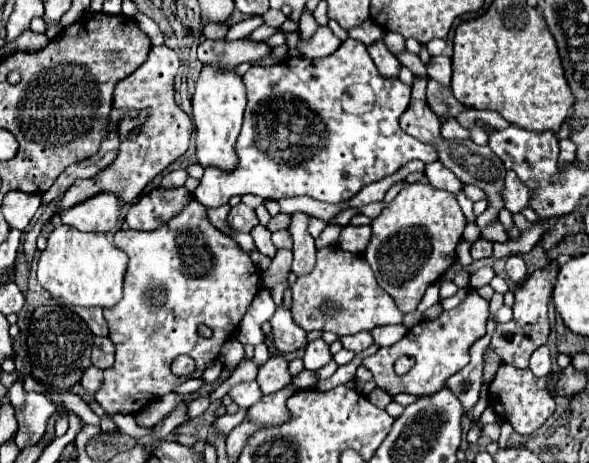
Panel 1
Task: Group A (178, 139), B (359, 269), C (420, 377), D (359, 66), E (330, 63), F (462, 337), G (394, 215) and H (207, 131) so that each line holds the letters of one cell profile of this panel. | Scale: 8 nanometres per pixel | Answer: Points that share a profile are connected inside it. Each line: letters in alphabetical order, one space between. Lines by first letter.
A
B
C F
D E
G
H

